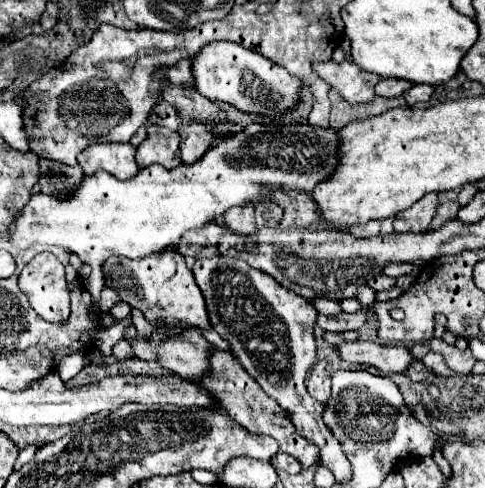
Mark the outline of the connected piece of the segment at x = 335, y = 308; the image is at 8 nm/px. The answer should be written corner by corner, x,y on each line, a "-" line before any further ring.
317,297
317,299
311,299
311,305
315,307
317,313
323,313
327,317
337,317
343,309
341,309
341,301
335,301
335,299
325,299
325,297

